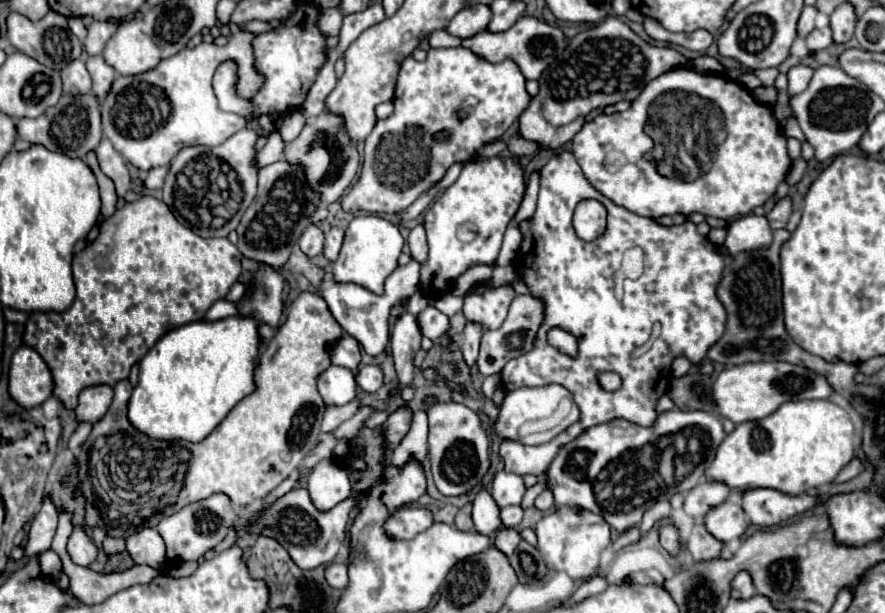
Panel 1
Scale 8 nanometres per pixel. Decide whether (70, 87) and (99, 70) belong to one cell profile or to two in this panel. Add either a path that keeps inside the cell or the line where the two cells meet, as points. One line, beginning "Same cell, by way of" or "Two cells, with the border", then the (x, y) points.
Two cells, with the border (84, 58), (88, 72), (90, 73), (92, 79), (91, 93)

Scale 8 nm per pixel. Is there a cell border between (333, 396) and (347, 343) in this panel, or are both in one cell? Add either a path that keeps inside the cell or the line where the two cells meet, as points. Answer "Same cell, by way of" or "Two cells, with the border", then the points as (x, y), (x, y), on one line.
Two cells, with the border (331, 364), (335, 364), (336, 366), (343, 366), (344, 368), (348, 368), (348, 370), (355, 372)

